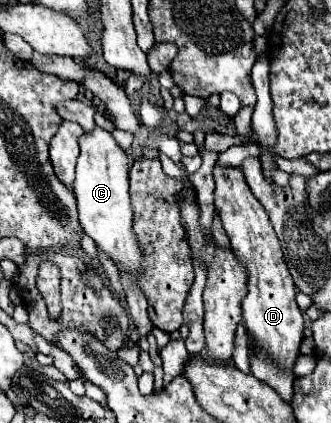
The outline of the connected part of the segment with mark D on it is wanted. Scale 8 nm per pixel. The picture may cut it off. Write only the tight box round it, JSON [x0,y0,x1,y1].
[213,164,303,402]

